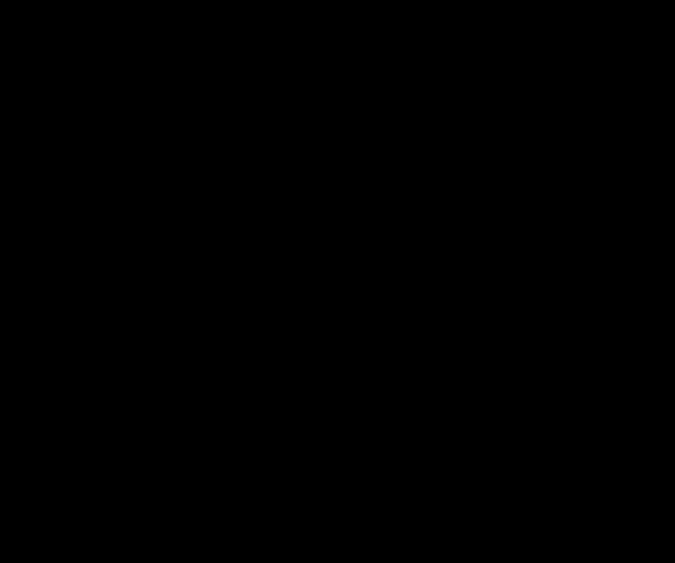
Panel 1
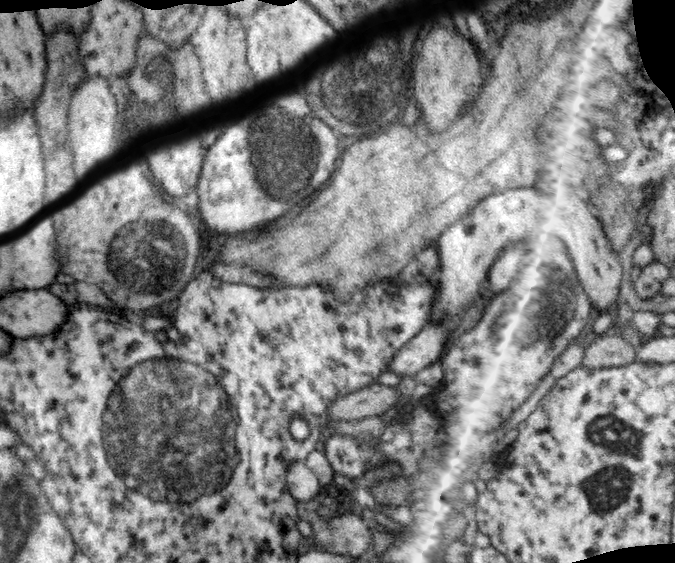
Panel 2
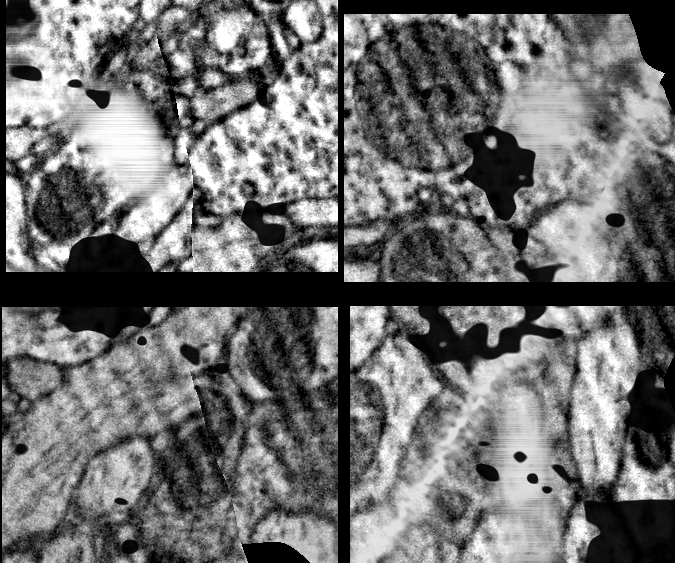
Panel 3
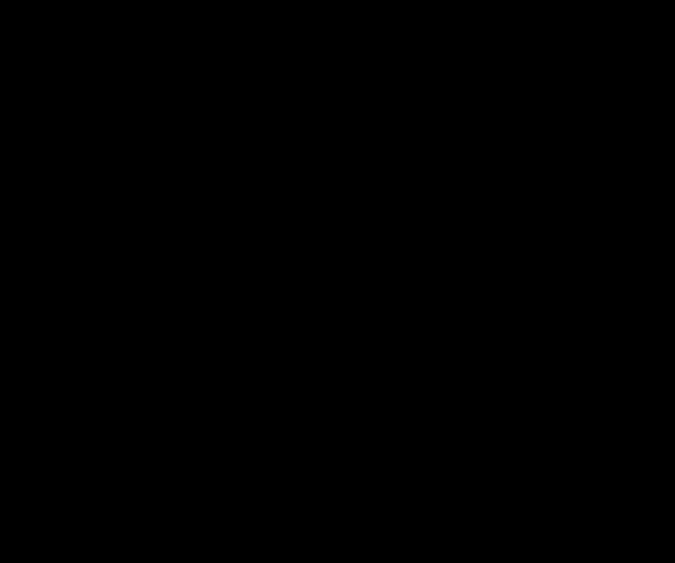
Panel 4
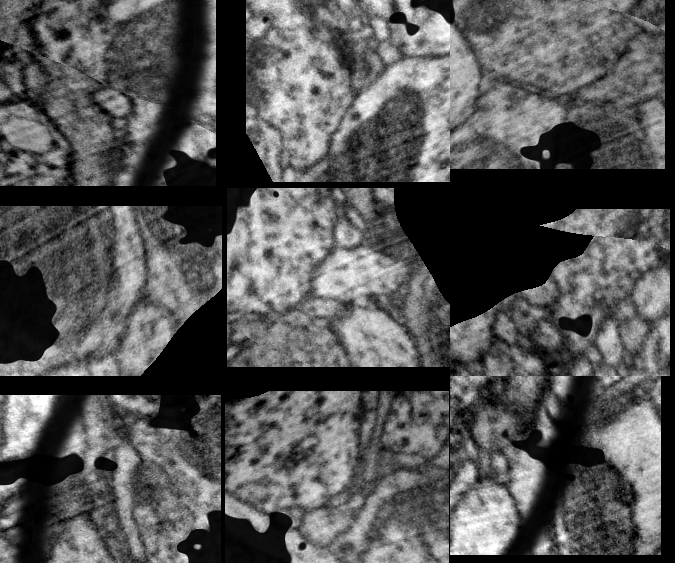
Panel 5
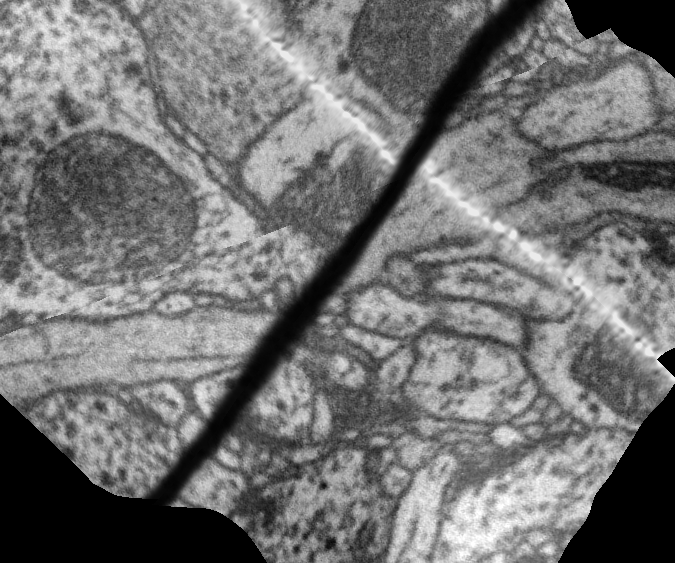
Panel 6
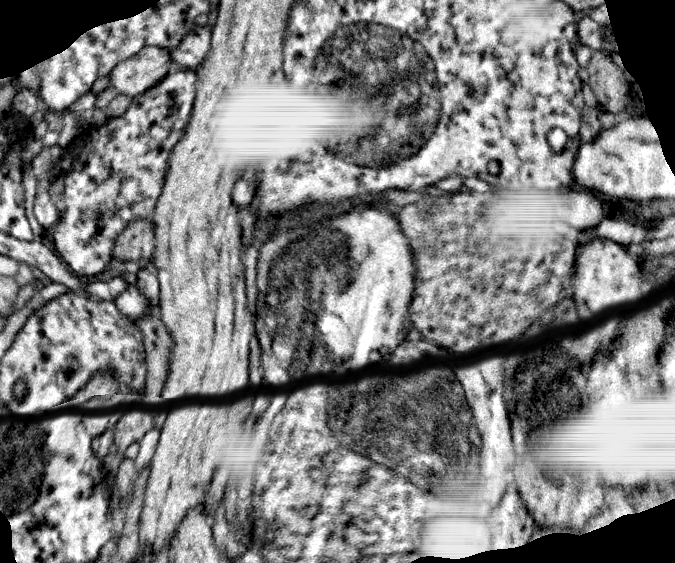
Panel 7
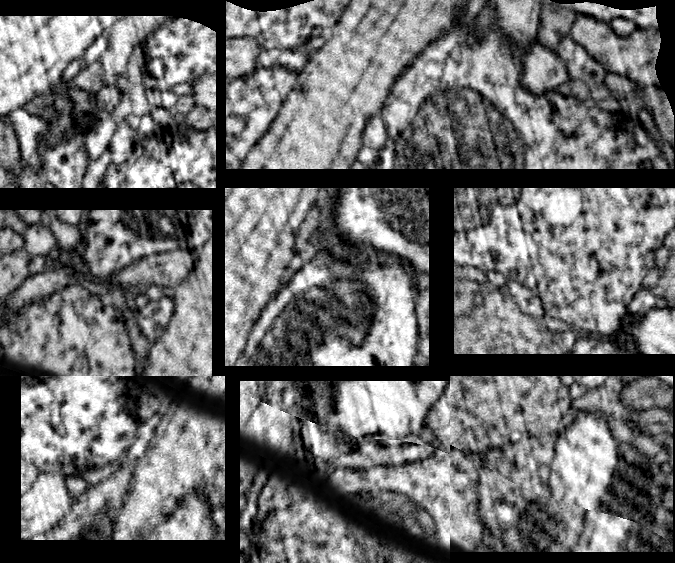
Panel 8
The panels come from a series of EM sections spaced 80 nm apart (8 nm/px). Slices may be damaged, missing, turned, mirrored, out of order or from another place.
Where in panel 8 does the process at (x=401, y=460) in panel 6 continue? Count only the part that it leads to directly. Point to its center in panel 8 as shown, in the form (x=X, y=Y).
(x=11, y=270)

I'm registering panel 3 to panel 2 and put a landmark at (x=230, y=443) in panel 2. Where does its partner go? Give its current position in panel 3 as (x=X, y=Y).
(x=369, y=83)

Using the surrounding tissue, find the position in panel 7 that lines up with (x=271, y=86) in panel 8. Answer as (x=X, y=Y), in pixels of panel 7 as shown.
(x=177, y=87)

